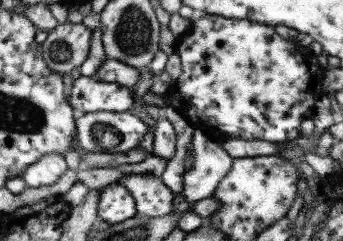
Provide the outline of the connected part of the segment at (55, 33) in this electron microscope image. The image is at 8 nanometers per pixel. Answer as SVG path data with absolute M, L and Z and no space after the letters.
M70 22L54 28L43 42L43 59L48 68L65 73L78 68L88 58L92 30L83 23Z

